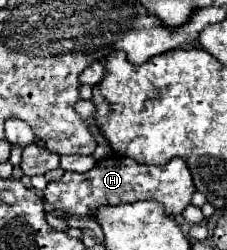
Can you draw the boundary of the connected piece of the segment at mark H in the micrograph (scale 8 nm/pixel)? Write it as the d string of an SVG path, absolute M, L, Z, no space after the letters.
M112 155L98 161L96 167L86 173L64 173L60 179L50 181L48 187L44 189L44 197L52 207L80 217L90 217L98 207L104 205L122 205L122 203L136 203L146 199L162 203L168 215L178 215L186 205L190 205L194 191L196 187L190 169L186 161L180 157L174 157L166 165L148 167L136 163L130 157Z

